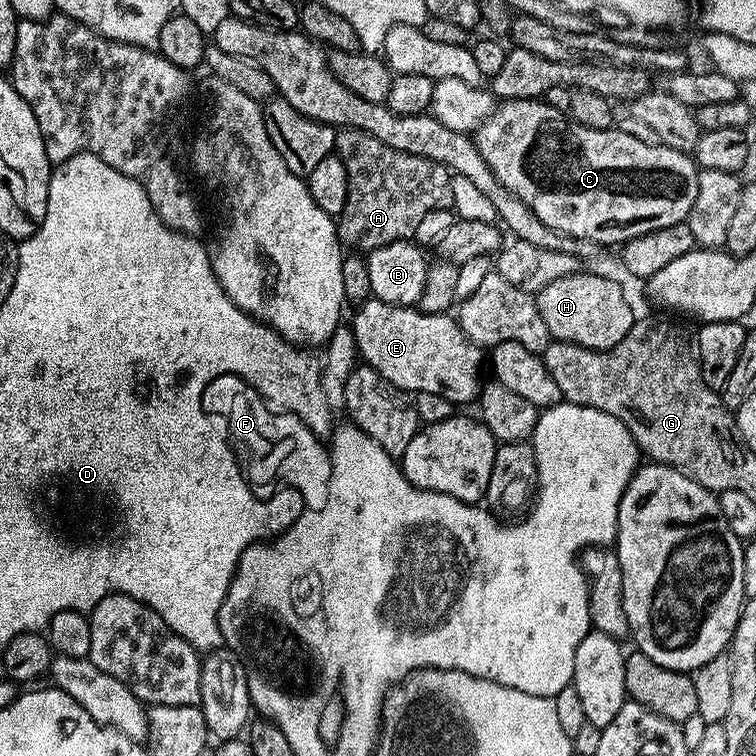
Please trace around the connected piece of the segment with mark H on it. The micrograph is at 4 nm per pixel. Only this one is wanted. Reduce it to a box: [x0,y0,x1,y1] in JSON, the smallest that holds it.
[535,270,634,350]

